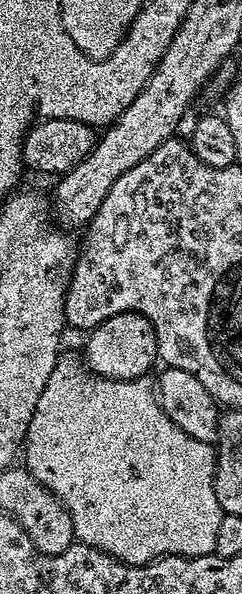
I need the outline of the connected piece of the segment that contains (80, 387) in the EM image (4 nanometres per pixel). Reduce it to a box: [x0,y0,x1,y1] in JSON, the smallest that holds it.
[25,353,224,566]

